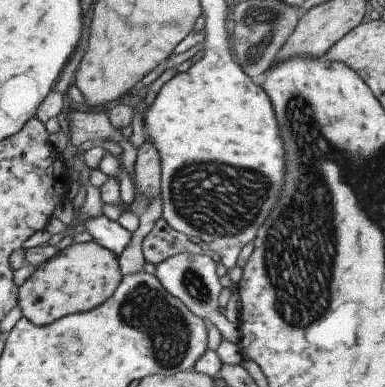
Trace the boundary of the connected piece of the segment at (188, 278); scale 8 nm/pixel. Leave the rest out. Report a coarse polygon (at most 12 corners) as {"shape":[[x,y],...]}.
{"shape":[[178,252],[154,266],[160,286],[230,344],[236,323],[218,312],[216,264]]}

